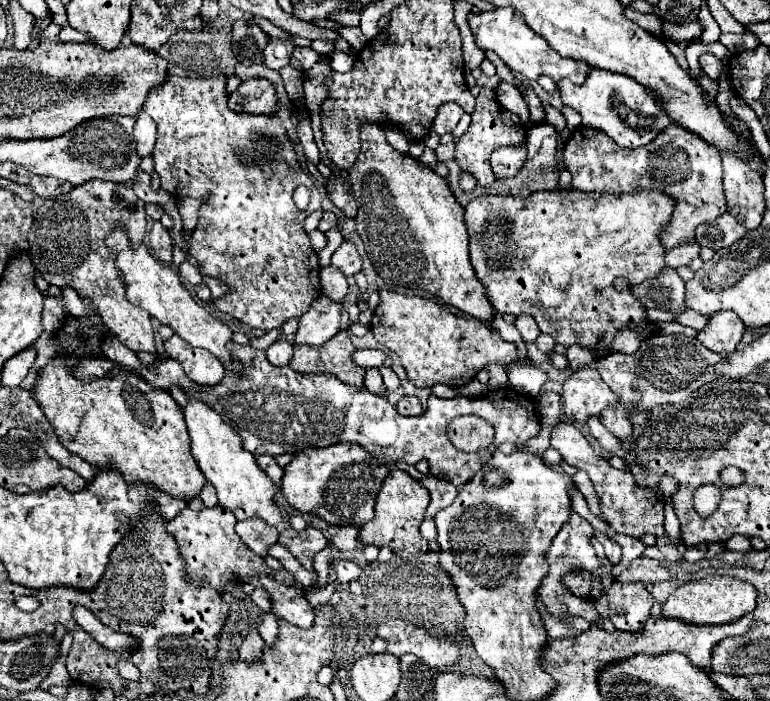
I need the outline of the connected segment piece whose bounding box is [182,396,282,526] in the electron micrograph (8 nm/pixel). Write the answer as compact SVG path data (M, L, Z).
M194 396L186 398L188 402L182 408L182 412L192 440L192 456L198 462L206 480L216 488L218 502L226 506L236 516L236 520L262 518L270 526L282 522L282 514L278 508L274 508L272 502L276 486L258 468L256 458L244 450L244 442L240 440L240 436L230 428L230 424L224 424L224 420L220 420L220 416L212 412L208 406L204 406L200 400L196 400Z

